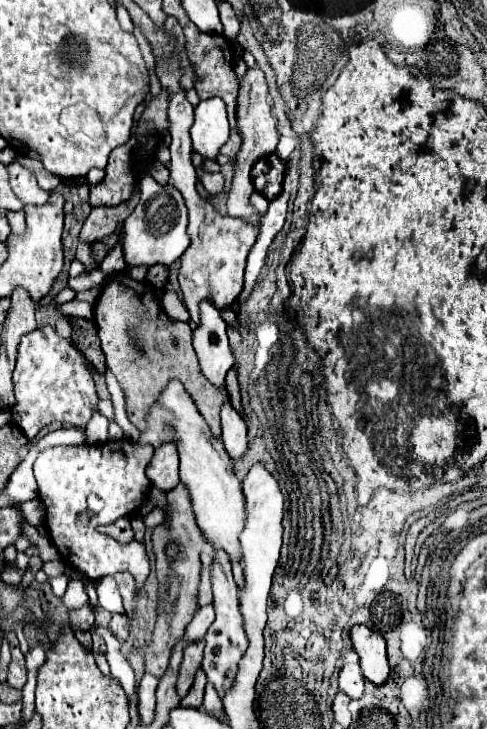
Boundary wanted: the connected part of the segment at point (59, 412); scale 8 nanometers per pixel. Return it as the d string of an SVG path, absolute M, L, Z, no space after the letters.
M43 327L21 337L17 367L13 371L13 385L17 403L13 405L11 415L27 439L33 439L53 421L85 427L91 421L91 415L99 411L99 395L81 351L71 341L57 337L53 327Z

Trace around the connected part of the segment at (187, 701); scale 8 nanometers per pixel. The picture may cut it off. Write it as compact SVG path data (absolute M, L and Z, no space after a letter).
M199 669L197 675L195 675L195 683L193 683L191 691L187 693L187 697L183 697L183 703L181 703L181 705L199 709L199 707L201 707L201 701L203 701L203 689L205 689L205 683L207 683L205 673L201 673L201 669Z

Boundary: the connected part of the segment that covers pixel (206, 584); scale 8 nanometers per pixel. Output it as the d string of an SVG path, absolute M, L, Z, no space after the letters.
M203 567L201 571L201 585L199 585L199 605L207 605L213 601L211 595L211 575L207 571L207 567Z

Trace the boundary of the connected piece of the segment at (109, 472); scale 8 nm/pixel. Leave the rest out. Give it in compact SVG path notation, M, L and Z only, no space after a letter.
M127 439L107 441L101 445L57 445L43 451L33 463L33 473L39 485L39 499L45 505L45 525L51 541L55 543L61 559L81 571L89 579L101 579L105 575L115 575L119 571L129 571L137 579L137 589L145 583L149 575L149 559L143 543L119 543L107 533L101 533L99 527L115 523L119 517L131 515L135 509L139 511L141 503L147 499L151 483L145 475L145 469L151 461L153 447L141 447Z

